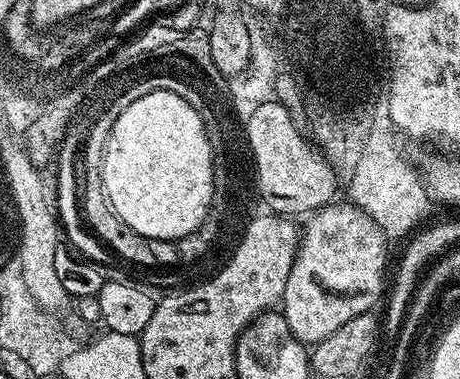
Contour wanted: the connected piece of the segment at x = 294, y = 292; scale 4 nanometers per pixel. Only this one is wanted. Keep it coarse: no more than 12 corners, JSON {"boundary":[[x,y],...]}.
{"boundary":[[353,203],[305,220],[282,312],[305,343],[386,293],[386,234]]}

